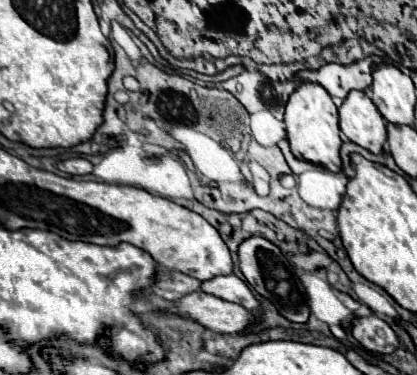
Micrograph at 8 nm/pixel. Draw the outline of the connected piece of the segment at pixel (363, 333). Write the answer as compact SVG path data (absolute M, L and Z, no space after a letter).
M366 316L366 318L352 318L352 336L374 354L392 354L398 348L398 338L390 324L386 324L378 316Z

